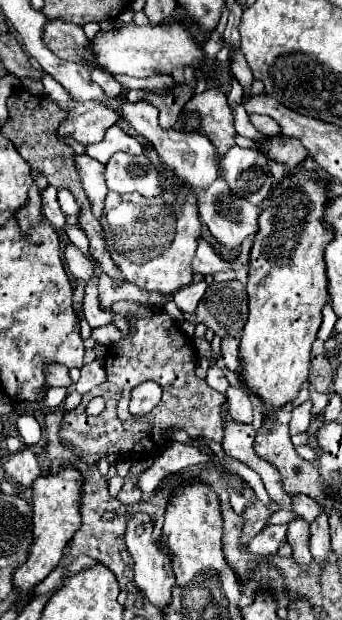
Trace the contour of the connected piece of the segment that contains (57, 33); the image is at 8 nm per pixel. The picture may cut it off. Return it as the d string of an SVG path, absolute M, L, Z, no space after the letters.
M51 20L45 24L43 42L61 60L83 62L89 68L93 68L93 62L91 62L93 50L89 50L89 40L81 26L67 24L61 20Z

